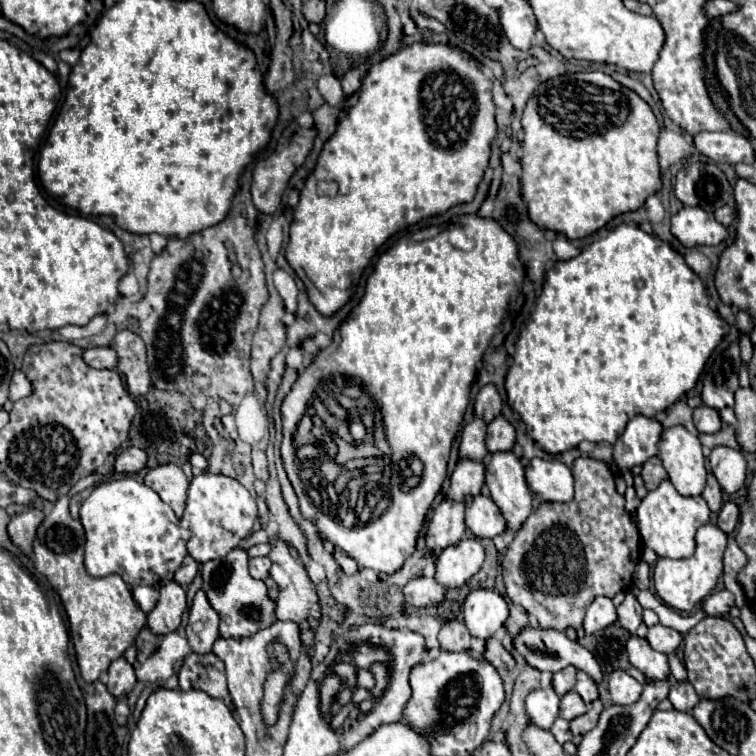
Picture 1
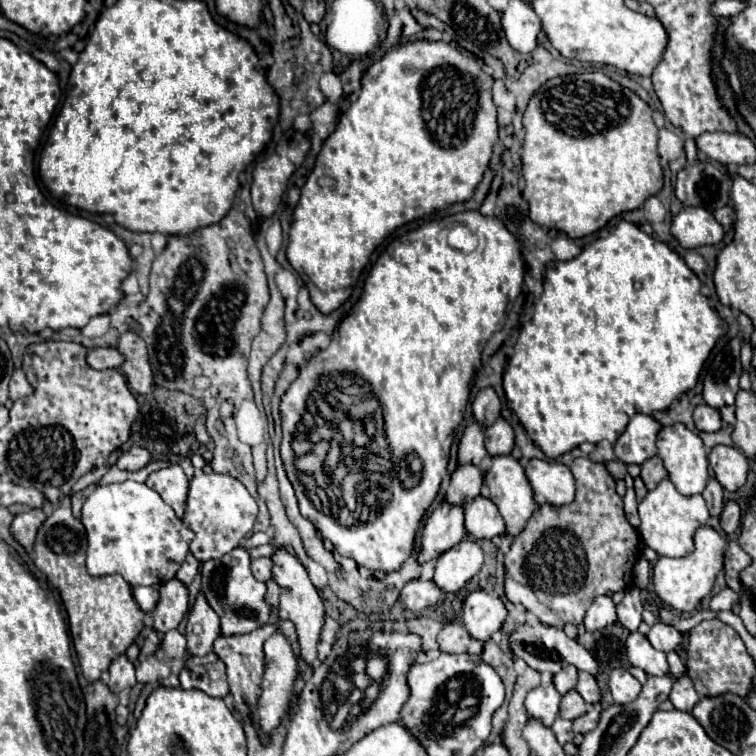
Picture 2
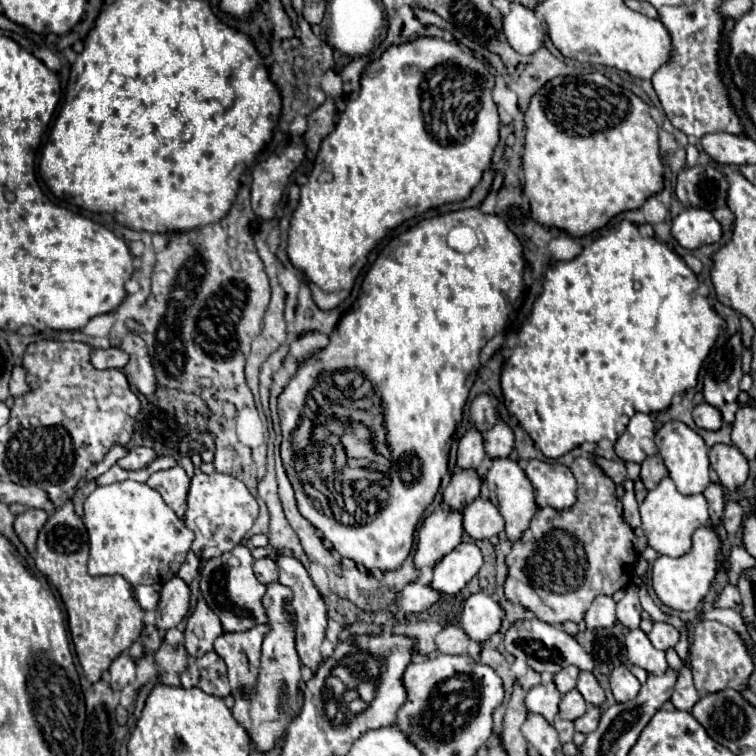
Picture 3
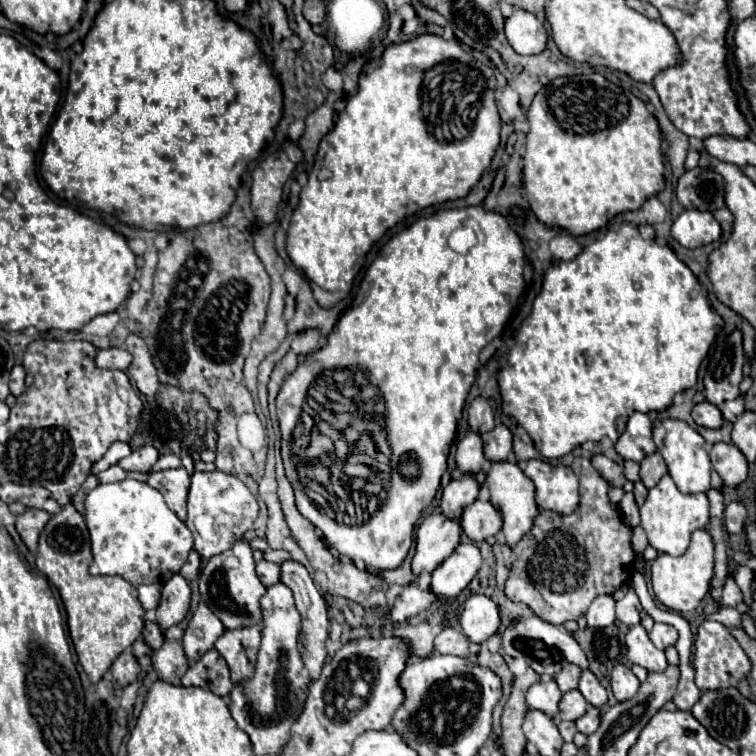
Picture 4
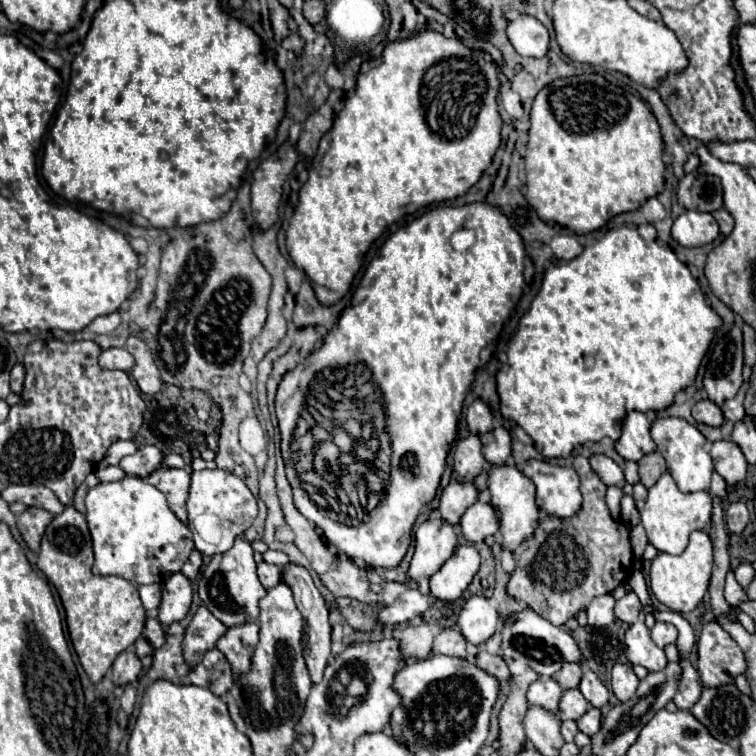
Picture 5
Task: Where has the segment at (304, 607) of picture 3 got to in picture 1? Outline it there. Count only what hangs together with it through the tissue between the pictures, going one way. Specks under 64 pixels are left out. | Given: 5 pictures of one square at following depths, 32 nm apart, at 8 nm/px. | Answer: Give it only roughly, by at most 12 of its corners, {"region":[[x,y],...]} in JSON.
{"region":[[272,542],[270,576],[282,590],[276,618],[298,624],[314,658],[322,606],[304,566]]}

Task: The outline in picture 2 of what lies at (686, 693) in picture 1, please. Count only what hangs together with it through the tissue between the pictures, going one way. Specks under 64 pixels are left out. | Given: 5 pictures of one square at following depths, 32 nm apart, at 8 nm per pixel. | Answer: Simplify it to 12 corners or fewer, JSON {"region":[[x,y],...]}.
{"region":[[680,676],[670,702],[676,710],[692,712],[700,696],[690,676]]}

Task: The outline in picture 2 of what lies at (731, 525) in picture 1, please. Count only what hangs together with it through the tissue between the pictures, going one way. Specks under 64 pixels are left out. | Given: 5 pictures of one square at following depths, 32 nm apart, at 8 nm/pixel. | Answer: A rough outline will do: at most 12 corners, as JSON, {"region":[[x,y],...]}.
{"region":[[726,502],[720,526],[726,534],[740,528],[742,510],[736,502]]}

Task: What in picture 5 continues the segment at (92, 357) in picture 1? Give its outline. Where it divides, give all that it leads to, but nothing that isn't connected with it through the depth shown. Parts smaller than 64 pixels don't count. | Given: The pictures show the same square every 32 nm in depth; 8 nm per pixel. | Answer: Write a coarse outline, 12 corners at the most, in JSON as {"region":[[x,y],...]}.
{"region":[[108,348],[100,366],[130,372],[134,358],[126,348]]}

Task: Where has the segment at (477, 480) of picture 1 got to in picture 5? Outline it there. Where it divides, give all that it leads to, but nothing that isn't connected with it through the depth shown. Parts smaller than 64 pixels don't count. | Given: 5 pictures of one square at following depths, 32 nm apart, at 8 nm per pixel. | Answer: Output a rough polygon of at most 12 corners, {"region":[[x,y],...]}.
{"region":[[470,482],[444,488],[438,514],[446,524],[458,524],[478,500]]}

